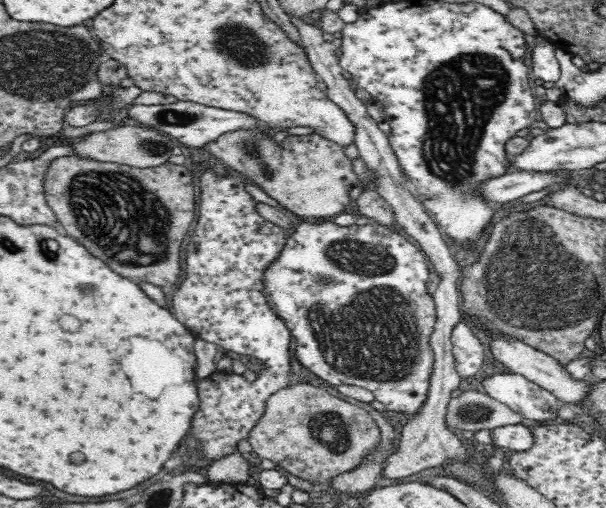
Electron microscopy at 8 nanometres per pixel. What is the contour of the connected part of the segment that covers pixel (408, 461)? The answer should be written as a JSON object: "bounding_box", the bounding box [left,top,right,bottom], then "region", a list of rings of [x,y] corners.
{"bounding_box":[292,19,466,481],"region":[[[292,19],[300,33],[302,33],[302,39],[306,43],[306,55],[308,55],[308,61],[310,61],[310,67],[314,69],[314,73],[318,77],[322,77],[320,81],[324,81],[328,85],[328,97],[338,103],[346,113],[348,117],[352,119],[352,123],[356,125],[356,147],[360,151],[360,157],[372,177],[372,187],[380,193],[380,197],[388,203],[388,207],[392,209],[392,217],[396,221],[398,227],[402,227],[410,237],[410,241],[414,241],[426,255],[428,263],[430,263],[430,271],[432,275],[438,275],[438,291],[434,295],[434,301],[436,301],[436,321],[434,321],[434,331],[432,331],[432,337],[430,337],[430,347],[432,347],[432,353],[434,353],[434,359],[432,359],[432,369],[430,369],[430,379],[428,379],[428,391],[426,391],[426,399],[424,399],[424,405],[414,413],[410,415],[408,423],[404,425],[404,431],[400,435],[400,443],[398,443],[398,449],[394,455],[388,457],[388,463],[382,471],[382,479],[386,481],[392,481],[392,479],[402,479],[402,477],[412,477],[412,475],[418,475],[426,469],[436,469],[440,467],[448,457],[462,457],[464,455],[464,447],[462,447],[462,441],[458,439],[456,433],[450,433],[446,429],[446,421],[444,421],[444,415],[446,415],[446,409],[448,409],[448,403],[452,399],[452,391],[458,391],[458,385],[460,385],[460,377],[456,375],[456,369],[454,369],[454,355],[452,355],[452,333],[454,329],[464,321],[464,313],[462,313],[462,295],[460,295],[460,285],[462,285],[462,279],[466,277],[464,269],[458,265],[456,257],[454,257],[454,249],[452,245],[448,245],[442,237],[442,233],[438,231],[438,227],[432,223],[432,219],[426,215],[424,207],[420,205],[418,197],[414,195],[412,187],[410,187],[410,181],[404,177],[398,161],[396,161],[396,155],[394,151],[390,149],[390,143],[388,143],[388,135],[384,131],[380,131],[378,123],[368,115],[366,111],[366,103],[362,103],[358,97],[356,97],[356,91],[354,91],[354,85],[348,83],[348,79],[344,79],[342,75],[342,67],[340,67],[340,49],[342,49],[342,39],[338,37],[336,41],[324,41],[322,37],[322,29],[320,27],[314,27],[314,25],[306,25],[302,19]]]}

